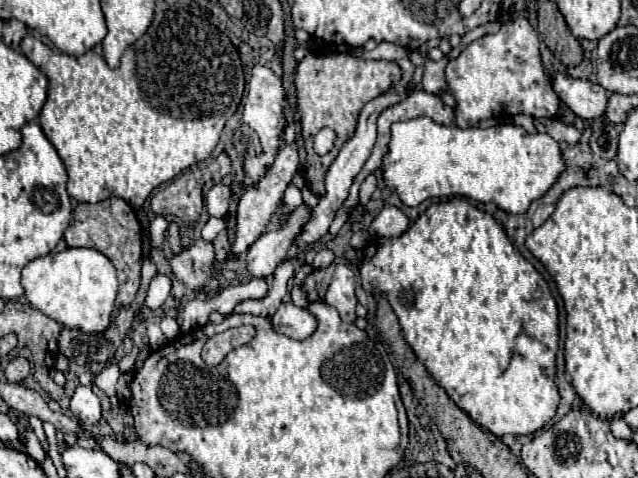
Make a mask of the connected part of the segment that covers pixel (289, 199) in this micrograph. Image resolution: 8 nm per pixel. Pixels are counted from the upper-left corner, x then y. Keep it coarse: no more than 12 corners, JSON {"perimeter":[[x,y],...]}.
{"perimeter":[[289,184],[283,196],[287,212],[303,204],[301,190]]}

